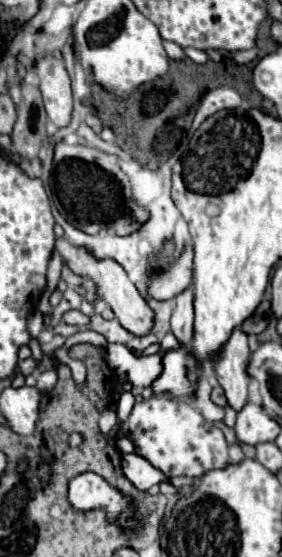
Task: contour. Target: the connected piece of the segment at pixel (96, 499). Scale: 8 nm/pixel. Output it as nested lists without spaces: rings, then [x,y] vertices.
[[[95,472],[77,474],[69,482],[69,502],[77,512],[103,510],[107,520],[125,532],[131,532],[141,524],[137,508],[133,506],[133,496],[111,486]]]

